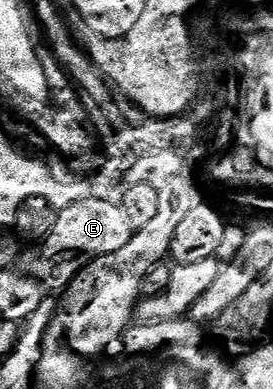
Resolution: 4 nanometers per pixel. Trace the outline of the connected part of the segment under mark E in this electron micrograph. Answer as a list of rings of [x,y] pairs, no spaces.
[[[84,196],[79,202],[62,207],[55,214],[53,232],[49,232],[49,236],[43,238],[39,248],[27,248],[22,251],[21,270],[48,291],[63,292],[86,268],[90,259],[117,252],[130,241],[132,235],[133,230],[125,221],[118,201],[106,202],[103,198]]]

